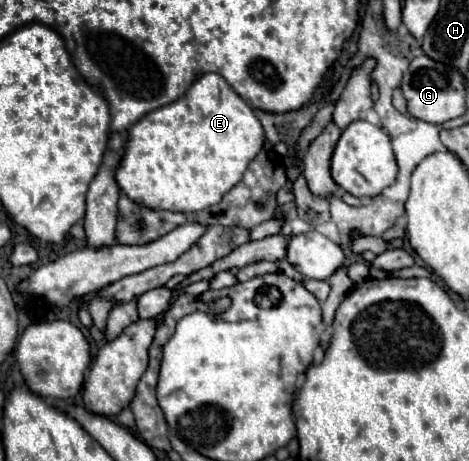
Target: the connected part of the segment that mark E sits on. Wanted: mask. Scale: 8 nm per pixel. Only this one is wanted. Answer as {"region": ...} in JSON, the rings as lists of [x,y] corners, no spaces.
{"region":[[[204,74],[188,88],[186,96],[168,106],[152,110],[128,132],[130,140],[126,144],[122,164],[116,172],[116,180],[122,192],[130,200],[136,200],[146,208],[182,214],[194,214],[212,204],[218,204],[222,196],[242,180],[248,164],[258,156],[266,142],[264,128],[256,118],[254,110],[218,74]]]}

